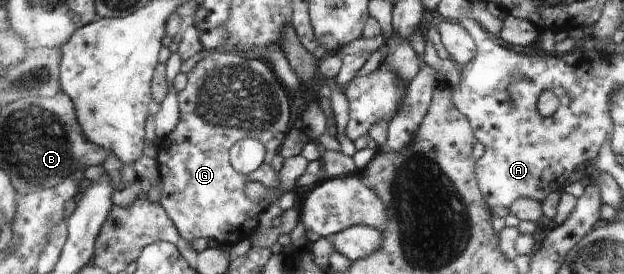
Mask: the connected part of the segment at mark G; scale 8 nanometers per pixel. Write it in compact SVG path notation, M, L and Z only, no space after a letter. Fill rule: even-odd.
M209 51L209 56L199 60L195 67L186 74L187 86L177 91L177 102L180 108L180 120L177 127L160 144L157 166L160 184L163 187L159 203L167 212L169 219L181 238L192 242L196 238L211 239L221 245L234 245L253 234L259 224L259 214L263 208L277 203L283 194L279 174L271 168L273 157L277 155L279 146L285 140L285 132L289 126L289 96L283 90L281 82L263 60L252 56L233 52ZM243 138L255 138L265 146L266 156L262 167L253 173L235 172L229 162L231 146ZM249 182L261 182L269 196L263 202L253 202L245 196L245 186Z

